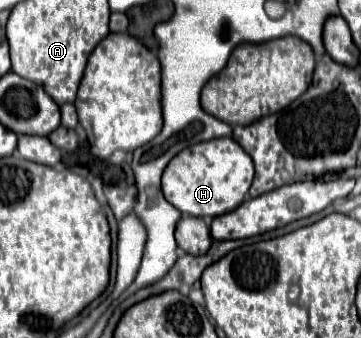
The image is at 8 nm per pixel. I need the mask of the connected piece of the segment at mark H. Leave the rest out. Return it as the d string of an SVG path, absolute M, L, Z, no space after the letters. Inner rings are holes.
M213 138L181 150L167 164L161 190L182 214L191 216L221 216L235 210L243 200L253 180L253 160L233 138Z

